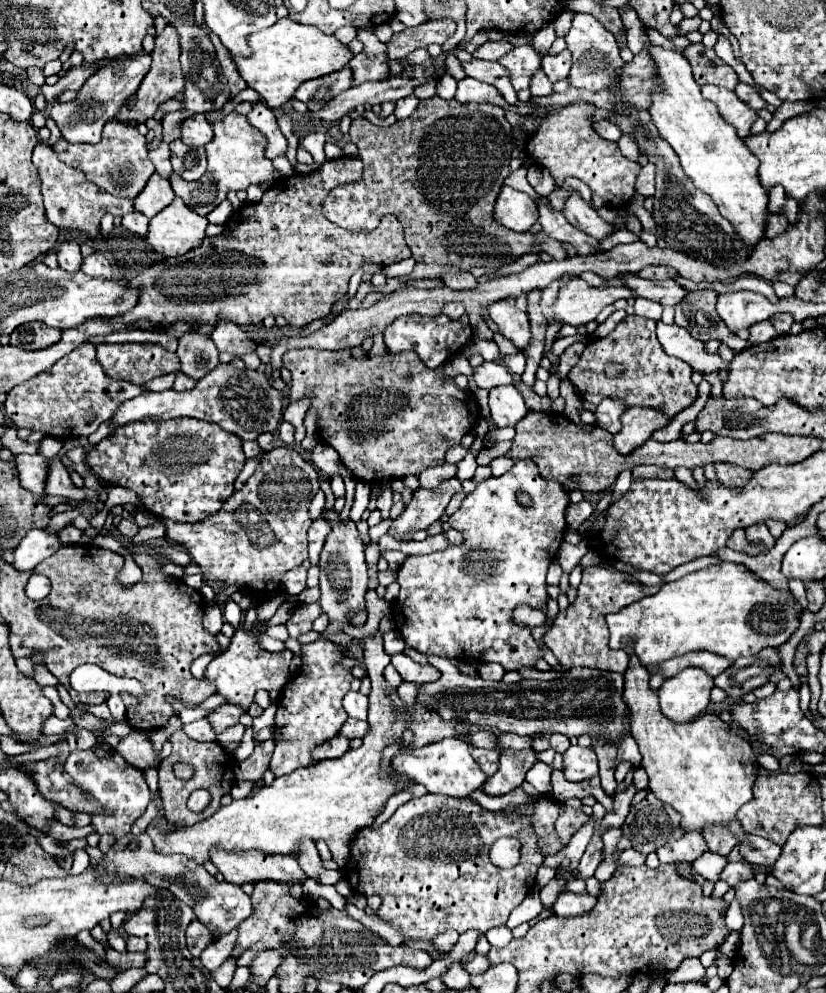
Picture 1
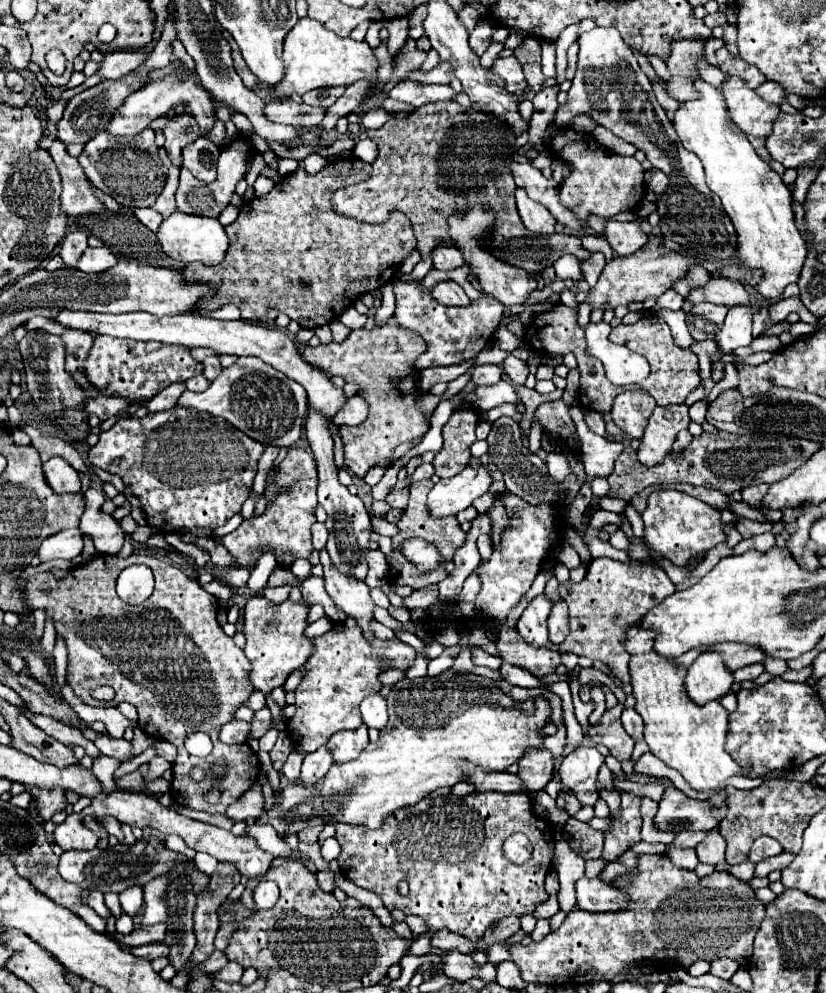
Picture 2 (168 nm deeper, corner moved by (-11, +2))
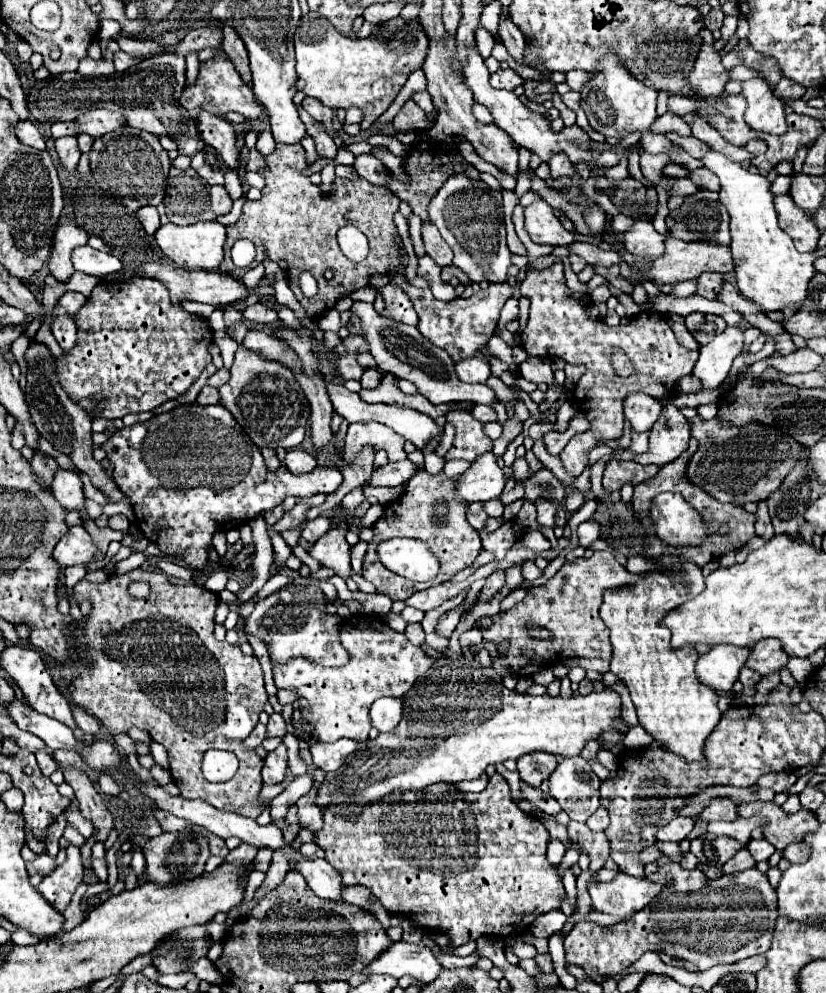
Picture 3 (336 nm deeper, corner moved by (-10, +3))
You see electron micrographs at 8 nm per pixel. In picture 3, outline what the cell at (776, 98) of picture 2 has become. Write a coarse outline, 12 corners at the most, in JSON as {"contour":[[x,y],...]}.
{"contour":[[781,79],[773,93],[779,99],[801,99],[805,87]]}

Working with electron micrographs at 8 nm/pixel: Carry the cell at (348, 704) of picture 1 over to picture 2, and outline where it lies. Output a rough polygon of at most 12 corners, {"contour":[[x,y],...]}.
{"contour":[[380,694],[364,698],[362,720],[382,730],[388,720],[386,700]]}

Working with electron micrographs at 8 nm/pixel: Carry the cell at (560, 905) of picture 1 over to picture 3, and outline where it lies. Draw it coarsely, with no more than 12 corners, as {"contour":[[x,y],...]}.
{"contour":[[627,873],[589,883],[593,907],[617,919],[645,909],[663,885]]}

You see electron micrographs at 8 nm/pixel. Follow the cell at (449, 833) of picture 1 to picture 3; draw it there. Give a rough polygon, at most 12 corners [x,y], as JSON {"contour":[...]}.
{"contour":[[503,775],[393,791],[311,831],[343,885],[449,933],[521,935],[567,899]]}

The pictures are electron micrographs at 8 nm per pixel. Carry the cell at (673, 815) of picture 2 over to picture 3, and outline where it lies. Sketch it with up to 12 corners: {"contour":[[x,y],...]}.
{"contour":[[713,799],[701,813],[705,821],[737,821],[731,799]]}

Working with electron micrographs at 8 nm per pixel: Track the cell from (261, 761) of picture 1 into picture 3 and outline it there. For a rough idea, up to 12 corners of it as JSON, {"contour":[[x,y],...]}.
{"contour":[[281,743],[265,759],[263,783],[283,783],[287,747]]}

